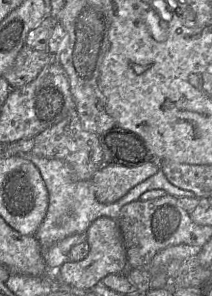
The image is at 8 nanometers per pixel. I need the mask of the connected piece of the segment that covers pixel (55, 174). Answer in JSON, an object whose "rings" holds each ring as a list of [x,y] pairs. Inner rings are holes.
{"rings":[[[32,152],[17,153],[16,155],[32,162],[39,169],[48,191],[49,203],[47,214],[34,235],[38,240],[43,253],[52,245],[70,235],[86,233],[91,223],[100,217],[116,219],[119,211],[124,205],[140,200],[140,196],[148,190],[163,189],[168,194],[177,198],[196,197],[193,192],[180,189],[171,184],[163,171],[159,169],[154,175],[133,187],[118,201],[111,204],[104,204],[97,201],[95,197],[93,179],[78,181],[74,177],[70,167],[64,162],[56,159],[39,157]]]}

